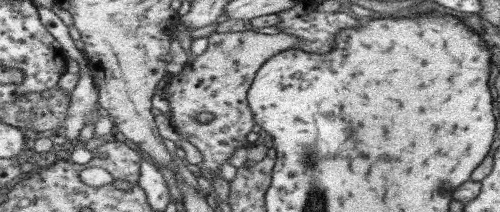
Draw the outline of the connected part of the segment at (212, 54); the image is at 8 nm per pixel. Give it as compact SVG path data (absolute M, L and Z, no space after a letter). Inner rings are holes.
M252 29L239 32L212 33L206 38L207 49L192 58L187 63L187 67L177 75L167 76L169 82L167 82L167 86L162 90L160 96L167 101L170 112L169 119L175 132L181 139L191 143L201 154L201 162L196 165L194 171L202 187L209 192L211 180L219 176L219 166L227 164L235 150L249 145L246 136L251 132L255 121L253 121L253 113L247 105L246 96L257 70L265 60L274 54L293 49L300 42L300 38L296 38L293 34L282 34L281 32L278 34L261 34L261 32L254 32ZM201 112L213 114L213 119L206 123L198 122L196 116Z

